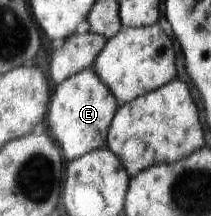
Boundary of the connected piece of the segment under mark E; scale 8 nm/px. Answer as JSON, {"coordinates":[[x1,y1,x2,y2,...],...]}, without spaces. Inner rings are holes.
{"coordinates":[[92,67,64,79,54,88,48,106,48,126,54,140,60,144,64,162,100,149,106,142,107,132,119,105,110,89,98,78]]}

